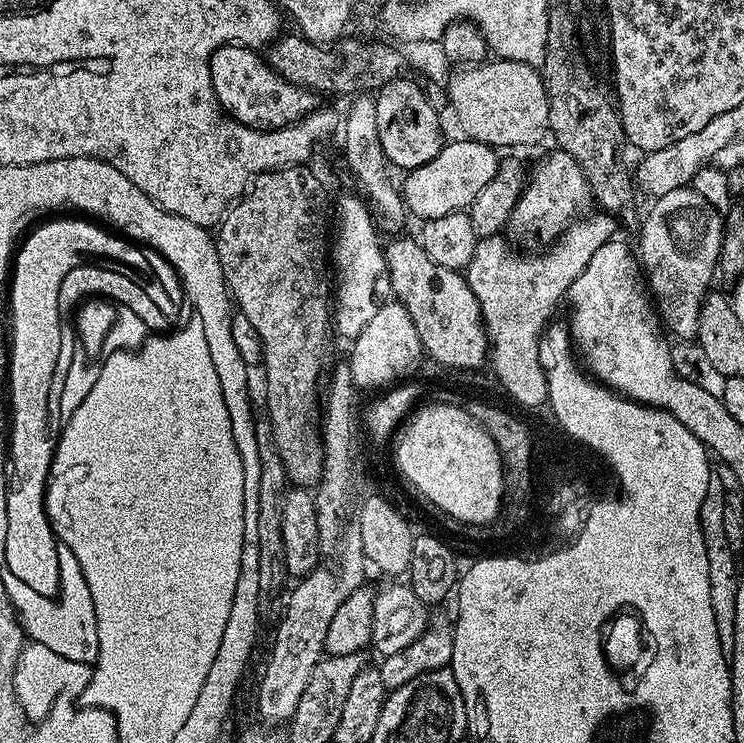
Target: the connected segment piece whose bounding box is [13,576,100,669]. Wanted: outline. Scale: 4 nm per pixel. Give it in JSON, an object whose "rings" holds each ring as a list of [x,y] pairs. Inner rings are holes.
{"rings":[[[76,576],[76,592],[53,592],[44,594],[36,592],[40,596],[40,608],[36,608],[36,600],[24,592],[24,608],[13,619],[18,632],[24,632],[25,637],[32,638],[34,641],[43,645],[44,648],[54,650],[59,657],[68,658],[75,664],[86,666],[87,668],[96,667],[98,658],[98,626],[96,625],[96,615],[94,614],[94,602],[88,604],[90,590],[80,592],[80,578]]]}

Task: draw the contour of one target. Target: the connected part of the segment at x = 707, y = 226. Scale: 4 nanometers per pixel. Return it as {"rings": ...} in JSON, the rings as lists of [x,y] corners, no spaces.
{"rings":[[[691,186],[670,190],[670,194],[659,197],[653,204],[656,205],[649,210],[648,216],[646,212],[640,225],[638,259],[663,327],[673,337],[676,335],[677,341],[691,341],[698,330],[704,299],[713,287],[712,275],[715,277],[718,272],[725,217]]]}

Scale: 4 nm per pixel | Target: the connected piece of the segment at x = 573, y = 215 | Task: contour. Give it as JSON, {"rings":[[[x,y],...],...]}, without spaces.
{"rings":[[[553,151],[533,172],[531,169],[510,219],[510,229],[512,228],[514,235],[533,236],[544,243],[544,246],[555,241],[560,233],[583,213],[580,211],[590,204],[588,181],[578,162],[564,151]]]}

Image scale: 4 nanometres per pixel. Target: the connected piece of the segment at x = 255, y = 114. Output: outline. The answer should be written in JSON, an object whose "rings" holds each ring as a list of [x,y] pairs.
{"rings":[[[223,44],[218,50],[214,50],[214,54],[208,59],[212,89],[215,90],[220,106],[229,114],[229,117],[250,129],[268,131],[296,124],[304,116],[311,115],[318,106],[318,103],[316,104],[317,93],[299,83],[283,78],[261,53],[259,56],[256,52],[259,51],[252,46]]]}

